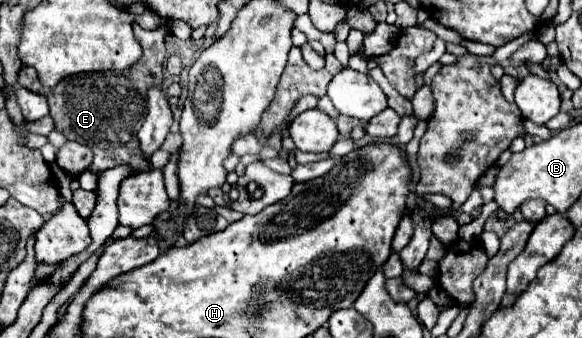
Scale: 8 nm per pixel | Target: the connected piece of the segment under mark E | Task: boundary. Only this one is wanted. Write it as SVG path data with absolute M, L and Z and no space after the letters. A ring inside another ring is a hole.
M137 23L132 24L133 33L142 45L142 61L136 63L132 69L114 73L80 73L62 79L56 87L46 89L40 85L37 72L33 67L24 66L18 83L30 91L42 93L48 99L50 105L50 117L54 119L54 125L58 131L62 131L70 141L78 141L82 145L92 145L94 151L94 163L90 165L90 171L100 173L118 165L132 165L138 171L148 171L150 163L142 159L140 147L138 147L138 129L144 123L146 115L146 95L150 87L162 87L163 63L165 61L166 47L165 33L170 31L168 25L161 25L154 30L143 29Z

